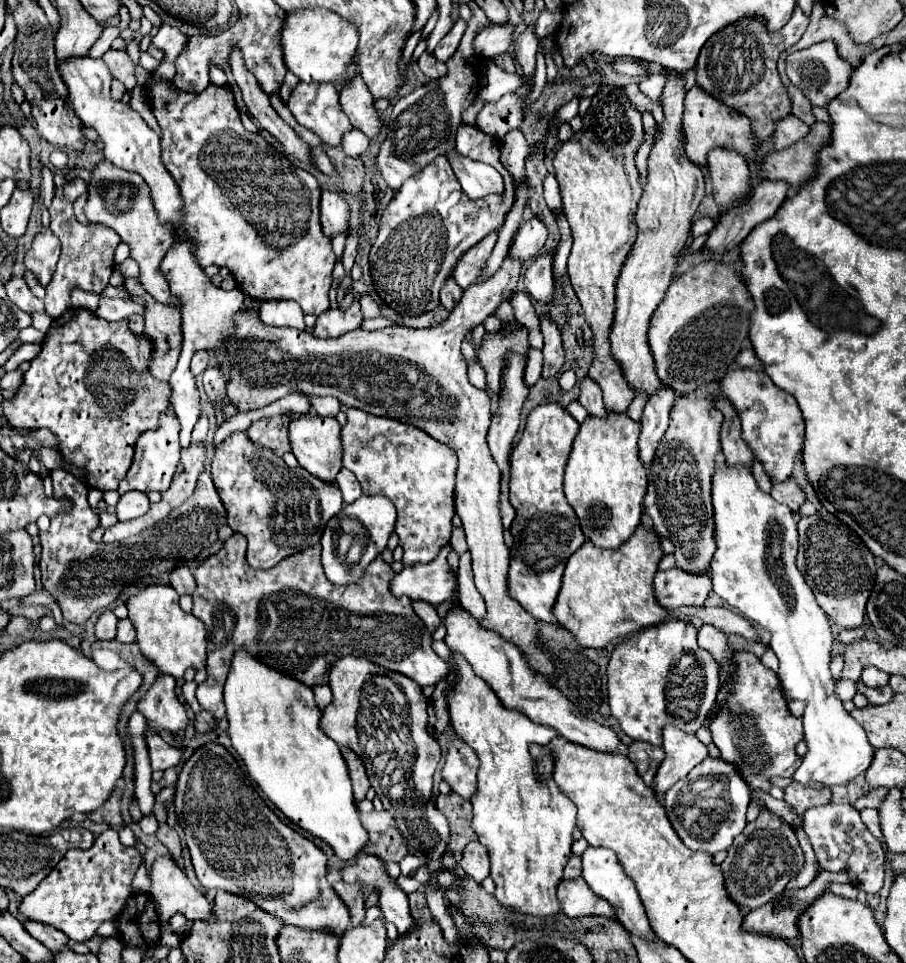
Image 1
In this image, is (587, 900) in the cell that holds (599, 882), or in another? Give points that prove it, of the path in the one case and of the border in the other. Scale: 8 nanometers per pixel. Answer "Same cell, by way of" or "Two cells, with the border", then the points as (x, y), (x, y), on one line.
Two cells, with the border (581, 877), (600, 898), (607, 900), (612, 905), (617, 919)

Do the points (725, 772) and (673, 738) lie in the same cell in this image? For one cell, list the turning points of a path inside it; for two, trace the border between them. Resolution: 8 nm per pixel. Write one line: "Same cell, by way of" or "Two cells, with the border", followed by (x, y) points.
Two cells, with the border (662, 800), (664, 794), (678, 780), (687, 776), (692, 771), (692, 768), (701, 764), (702, 760), (709, 756)

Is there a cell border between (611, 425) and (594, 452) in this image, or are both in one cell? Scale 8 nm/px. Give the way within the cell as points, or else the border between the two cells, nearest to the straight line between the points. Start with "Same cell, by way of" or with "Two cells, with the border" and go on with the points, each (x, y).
Same cell, by way of (607, 442)

